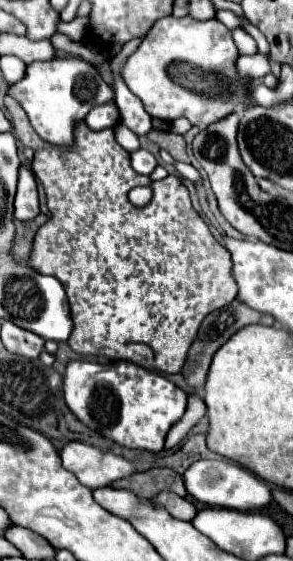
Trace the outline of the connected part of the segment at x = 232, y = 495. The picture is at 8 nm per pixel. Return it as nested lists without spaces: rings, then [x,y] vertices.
[[[197,461],[185,473],[185,487],[187,491],[201,503],[211,507],[227,507],[235,511],[253,511],[263,509],[271,503],[271,491],[247,469],[229,463],[229,461]]]

